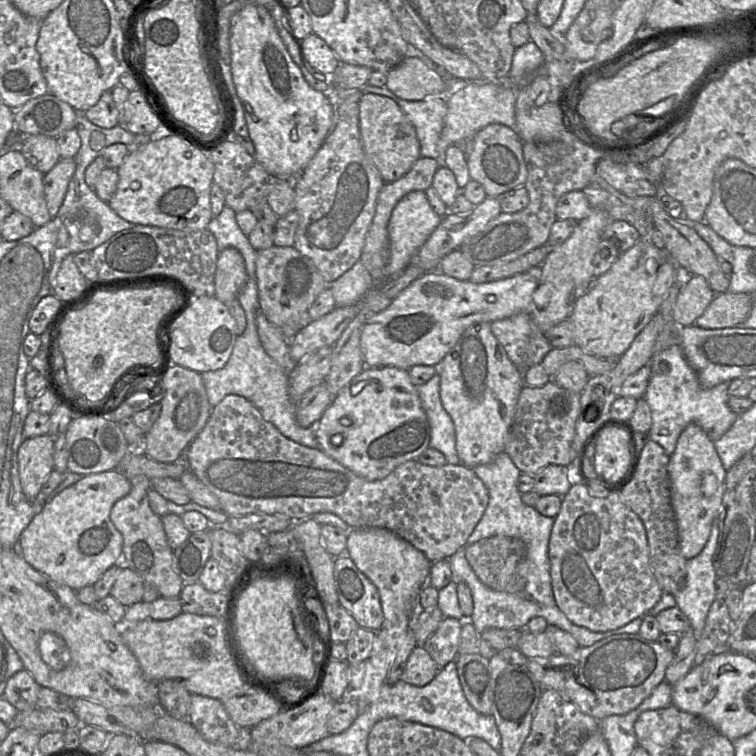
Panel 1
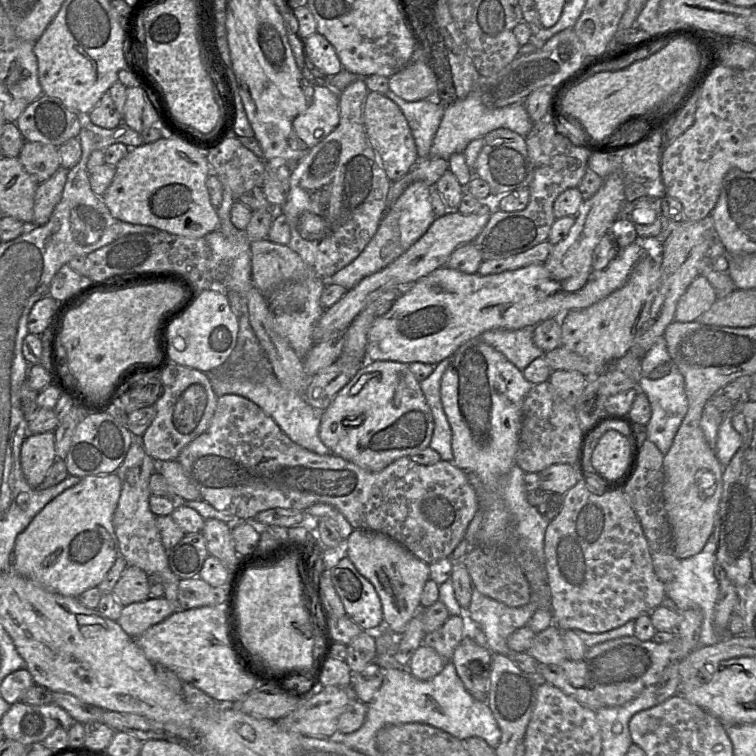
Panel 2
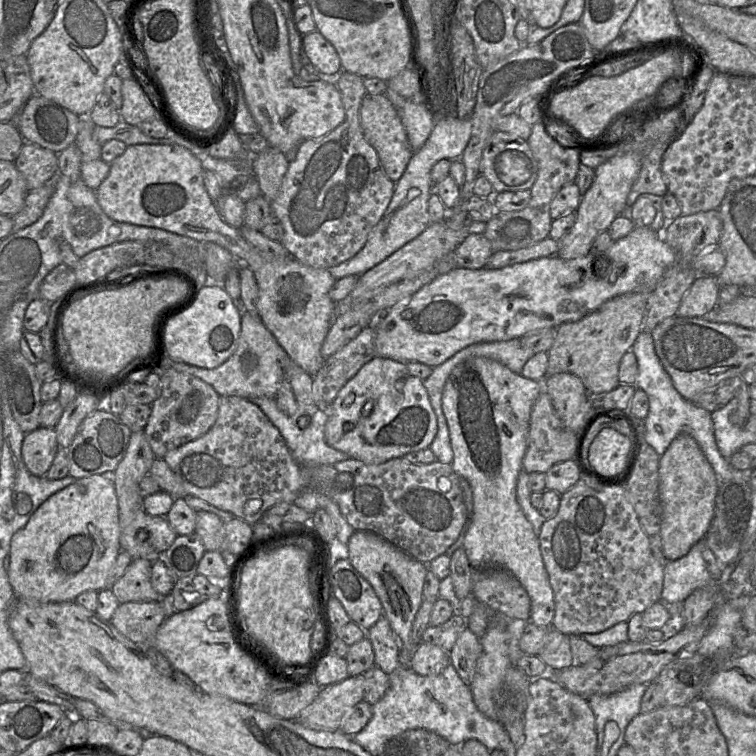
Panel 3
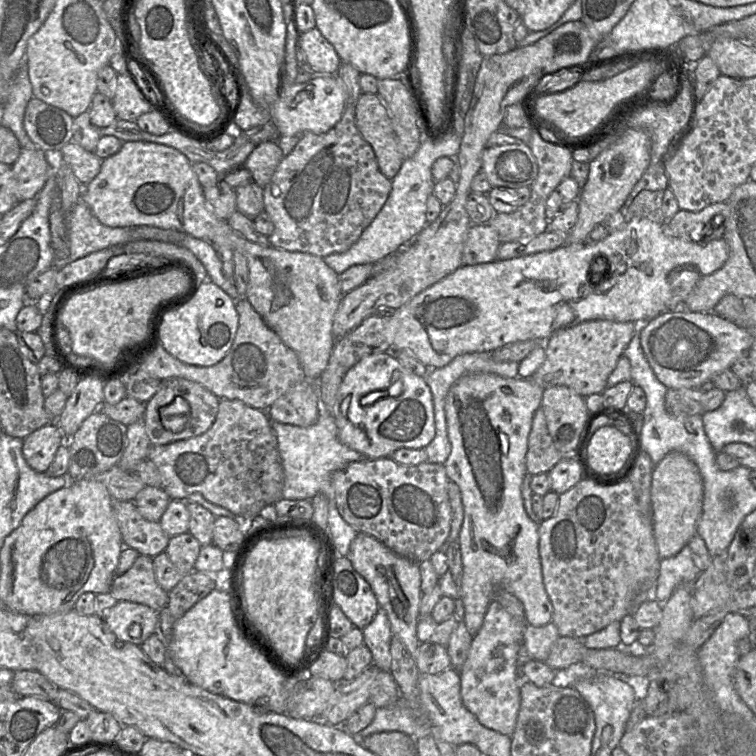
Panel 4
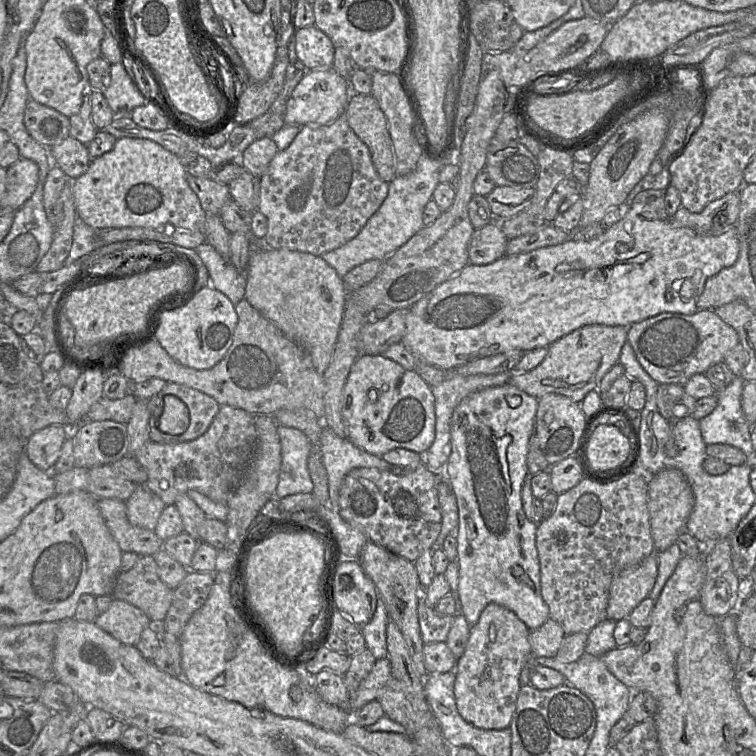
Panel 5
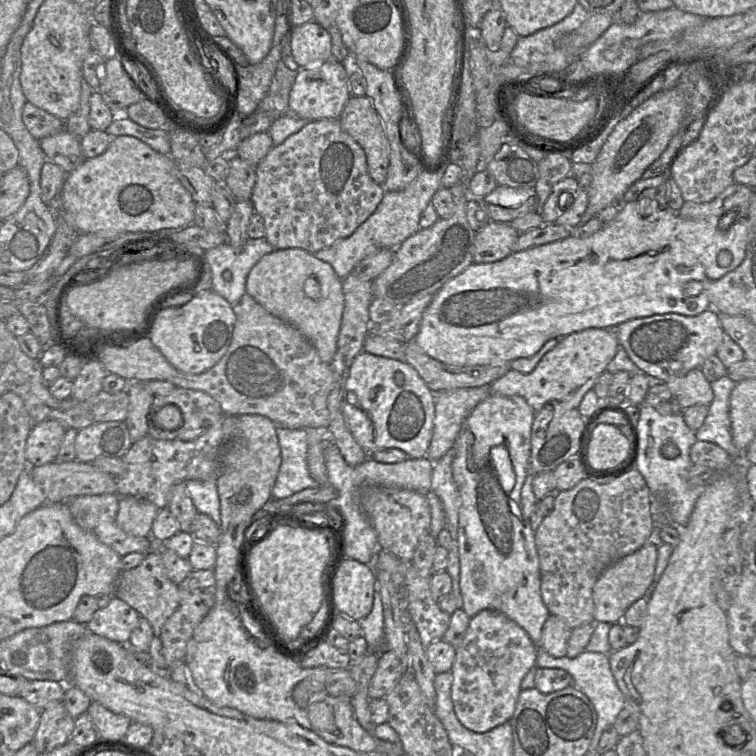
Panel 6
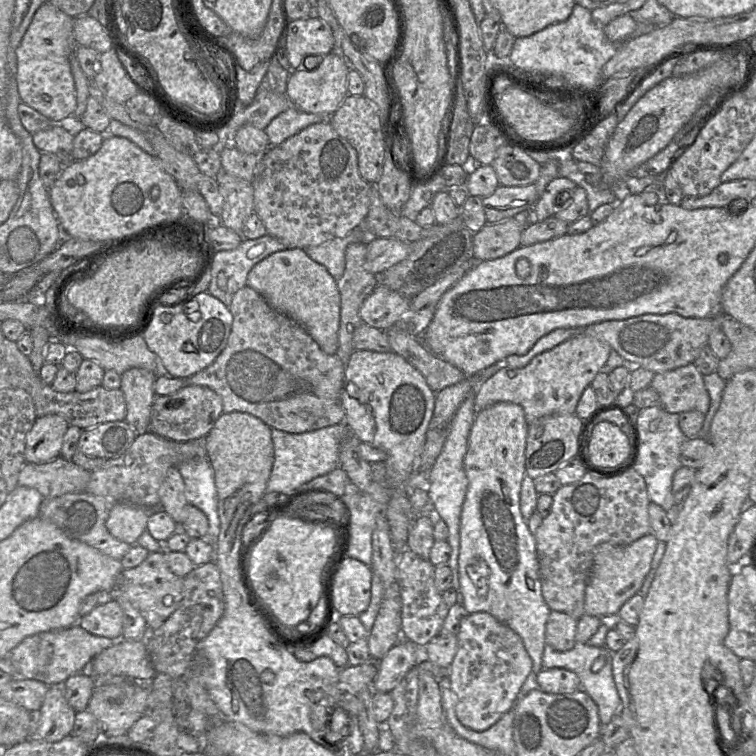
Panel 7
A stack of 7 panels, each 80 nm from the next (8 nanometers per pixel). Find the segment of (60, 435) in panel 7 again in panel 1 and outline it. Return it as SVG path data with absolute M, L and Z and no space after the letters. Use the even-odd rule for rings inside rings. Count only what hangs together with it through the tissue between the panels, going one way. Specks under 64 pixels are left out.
M48 434L22 440L17 454L20 485L28 501L33 501L53 468L54 440Z

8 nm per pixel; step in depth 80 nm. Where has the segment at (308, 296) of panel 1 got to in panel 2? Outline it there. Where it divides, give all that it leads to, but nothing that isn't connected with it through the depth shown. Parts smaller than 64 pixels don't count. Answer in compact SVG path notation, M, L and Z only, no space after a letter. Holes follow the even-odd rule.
M252 241L251 256L253 284L265 299L283 281L303 282L320 277L288 245Z

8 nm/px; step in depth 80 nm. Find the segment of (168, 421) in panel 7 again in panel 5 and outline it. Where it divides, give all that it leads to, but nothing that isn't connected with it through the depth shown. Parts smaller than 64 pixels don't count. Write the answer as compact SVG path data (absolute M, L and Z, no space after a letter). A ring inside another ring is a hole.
M166 382L164 388L147 400L149 410L149 438L157 443L180 443L194 440L203 435L219 412L220 404L211 396L191 387ZM173 395L182 400L190 414L187 430L180 435L162 432L156 426L158 407L163 406L165 396Z

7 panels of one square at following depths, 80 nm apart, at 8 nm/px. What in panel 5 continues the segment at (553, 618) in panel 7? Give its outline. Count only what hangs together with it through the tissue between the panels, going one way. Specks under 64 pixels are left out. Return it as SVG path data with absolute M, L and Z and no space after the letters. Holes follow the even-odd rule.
M548 618L538 629L529 632L533 656L554 658L564 637L561 626L552 618Z

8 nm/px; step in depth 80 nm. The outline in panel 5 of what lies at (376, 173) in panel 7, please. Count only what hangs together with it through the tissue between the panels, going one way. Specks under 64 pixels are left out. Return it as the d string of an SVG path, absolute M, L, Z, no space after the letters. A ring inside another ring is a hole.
M351 93L346 106L349 126L368 147L372 163L384 182L396 177L396 156L387 119L371 94Z

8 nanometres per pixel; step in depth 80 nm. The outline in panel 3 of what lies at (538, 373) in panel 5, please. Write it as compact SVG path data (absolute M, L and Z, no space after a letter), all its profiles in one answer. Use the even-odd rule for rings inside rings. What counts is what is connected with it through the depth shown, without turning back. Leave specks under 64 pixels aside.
M631 292L616 296L597 310L576 322L562 323L556 328L555 340L548 352L547 375L570 373L579 377L590 395L604 395L620 385L619 364L623 355L630 351L642 330L649 294Z

